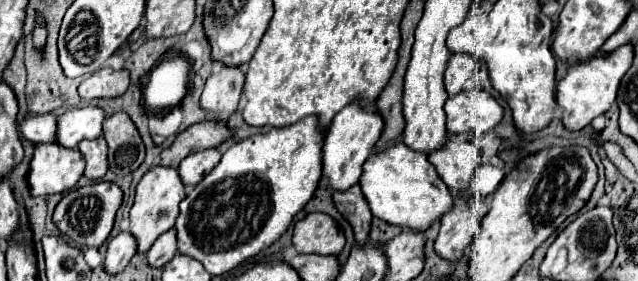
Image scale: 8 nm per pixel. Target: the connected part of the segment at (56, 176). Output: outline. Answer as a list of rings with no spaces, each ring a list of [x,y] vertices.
[[[58,143],[36,145],[30,161],[28,185],[34,197],[48,197],[72,189],[84,173],[84,155]]]

